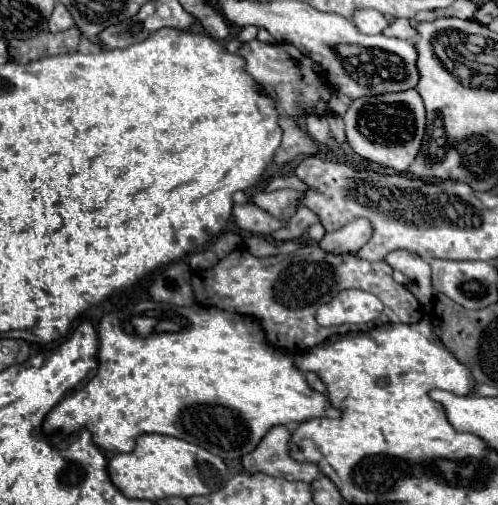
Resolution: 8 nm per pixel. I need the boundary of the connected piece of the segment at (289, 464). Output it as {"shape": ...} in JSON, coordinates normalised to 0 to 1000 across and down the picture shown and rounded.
{"shape":[[[550,844],[526,867],[526,875],[502,895],[486,903],[486,923],[502,939],[538,939],[550,947],[574,950],[606,950],[627,954],[639,947],[643,931],[631,919],[606,919],[578,903],[578,871],[582,851],[574,844]]]}

